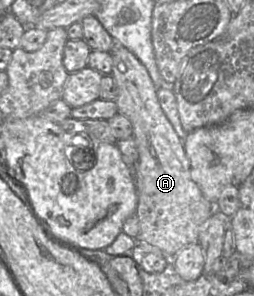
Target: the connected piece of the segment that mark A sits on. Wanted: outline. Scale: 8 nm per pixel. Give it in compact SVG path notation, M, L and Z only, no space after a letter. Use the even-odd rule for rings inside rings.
M116 44L112 56L111 76L117 86L115 99L118 113L127 117L133 126L139 158L135 166L138 205L138 241L152 245L167 259L184 247L197 243L201 225L215 212L215 204L206 200L192 179L190 162L183 140L164 114L155 87L146 67L128 49Z

